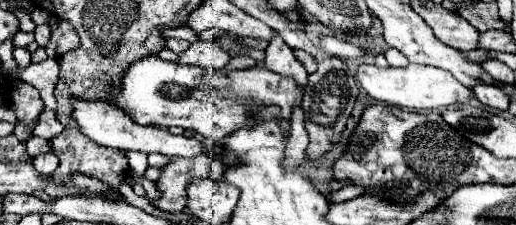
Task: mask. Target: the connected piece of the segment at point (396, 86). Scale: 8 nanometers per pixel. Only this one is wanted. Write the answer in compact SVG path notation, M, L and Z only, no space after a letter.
M364 63L358 67L358 81L360 81L360 87L370 97L392 103L396 107L406 107L406 109L416 109L416 111L444 109L450 105L468 103L474 97L472 89L458 83L448 71L442 71L438 67L428 67L428 65L416 65L416 63L410 63L404 69L396 69L396 67L380 69L376 65Z

